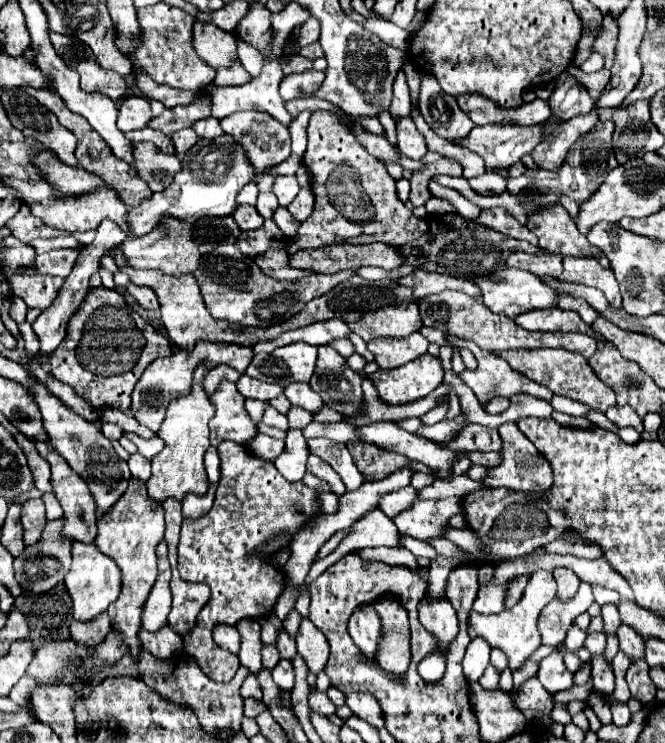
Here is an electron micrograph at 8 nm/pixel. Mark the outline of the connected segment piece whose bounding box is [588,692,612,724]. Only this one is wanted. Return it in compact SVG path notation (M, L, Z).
M592 692L588 700L592 702L592 706L594 706L592 710L594 710L594 714L598 716L598 720L600 720L602 724L610 724L610 722L612 722L612 714L610 714L610 708L608 708L608 706L606 706L606 704L604 704L600 698L598 698L598 694L596 694L596 692Z

